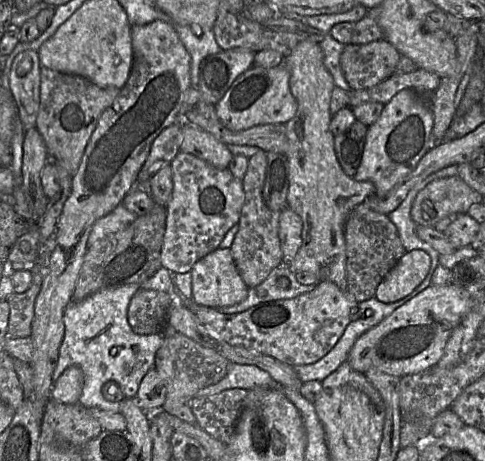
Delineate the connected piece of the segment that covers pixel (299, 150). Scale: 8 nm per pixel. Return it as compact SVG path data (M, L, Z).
M318 43L297 44L282 63L290 72L290 90L297 101L296 115L287 123L287 150L290 185L286 208L302 219L302 244L289 265L294 272L314 274L318 282L328 280L346 290L346 253L344 225L350 212L372 196L375 186L370 181L357 181L344 173L334 150L335 136L329 129L331 94L337 86L323 62Z

